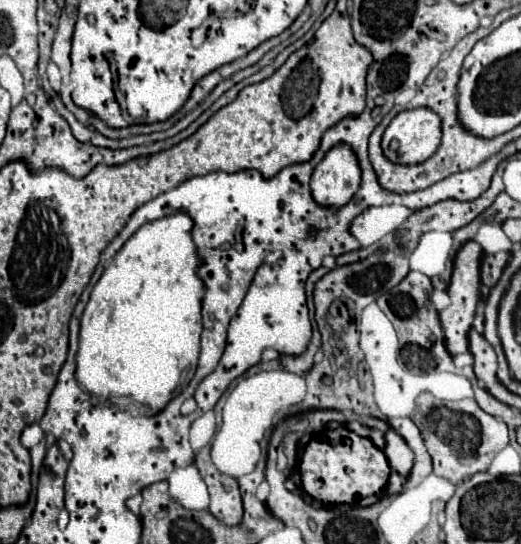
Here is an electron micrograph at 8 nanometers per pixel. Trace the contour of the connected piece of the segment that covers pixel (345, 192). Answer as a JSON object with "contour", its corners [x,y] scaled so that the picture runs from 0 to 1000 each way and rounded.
{"contour":[[[645,267],[618,300],[603,311],[595,347],[599,362],[618,381],[664,377],[691,340],[691,307],[679,278],[668,267]]]}

